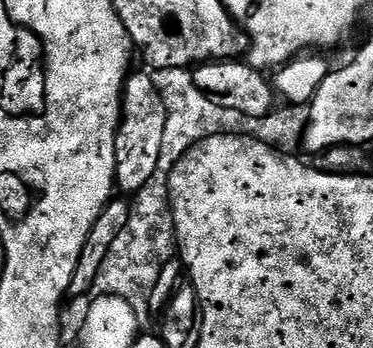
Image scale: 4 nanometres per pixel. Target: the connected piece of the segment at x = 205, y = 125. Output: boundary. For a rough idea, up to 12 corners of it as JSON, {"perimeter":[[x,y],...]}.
{"perimeter":[[187,68],[156,69],[165,123],[157,169],[170,171],[190,141],[240,123]]}

